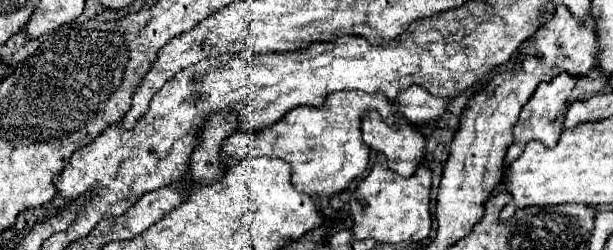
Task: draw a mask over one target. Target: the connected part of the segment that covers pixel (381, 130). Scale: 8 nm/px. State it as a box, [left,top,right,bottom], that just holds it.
[362,111,426,177]

